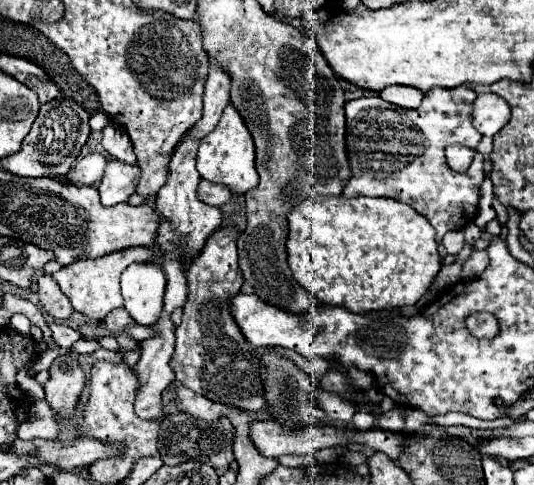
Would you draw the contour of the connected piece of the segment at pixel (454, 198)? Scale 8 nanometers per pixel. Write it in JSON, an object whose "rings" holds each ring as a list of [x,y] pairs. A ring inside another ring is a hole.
{"rings":[[[457,86],[453,90],[445,88],[433,88],[425,92],[425,98],[419,108],[407,110],[399,108],[395,104],[389,104],[385,100],[377,98],[357,98],[345,104],[345,116],[347,116],[347,158],[351,168],[351,178],[343,188],[345,198],[353,196],[383,196],[393,198],[403,204],[409,204],[419,214],[427,216],[431,226],[437,230],[437,242],[441,242],[443,234],[449,230],[463,230],[467,224],[475,220],[477,204],[479,204],[479,188],[485,178],[483,174],[483,156],[477,152],[477,144],[481,140],[481,134],[477,134],[477,128],[471,120],[469,106],[465,108],[465,102],[473,102],[477,98],[475,90],[469,86]],[[449,144],[463,144],[471,150],[475,150],[475,158],[467,172],[455,172],[445,162],[444,149]]]}

